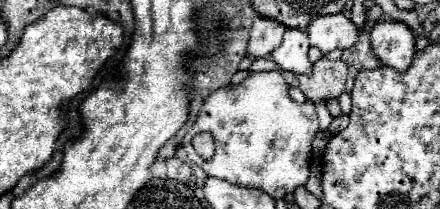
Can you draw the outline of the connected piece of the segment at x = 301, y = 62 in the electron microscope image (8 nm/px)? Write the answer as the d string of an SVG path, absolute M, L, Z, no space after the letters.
M288 28L284 32L282 44L272 50L270 58L282 68L282 70L292 70L298 74L308 74L312 68L312 62L308 60L308 36L302 30Z

